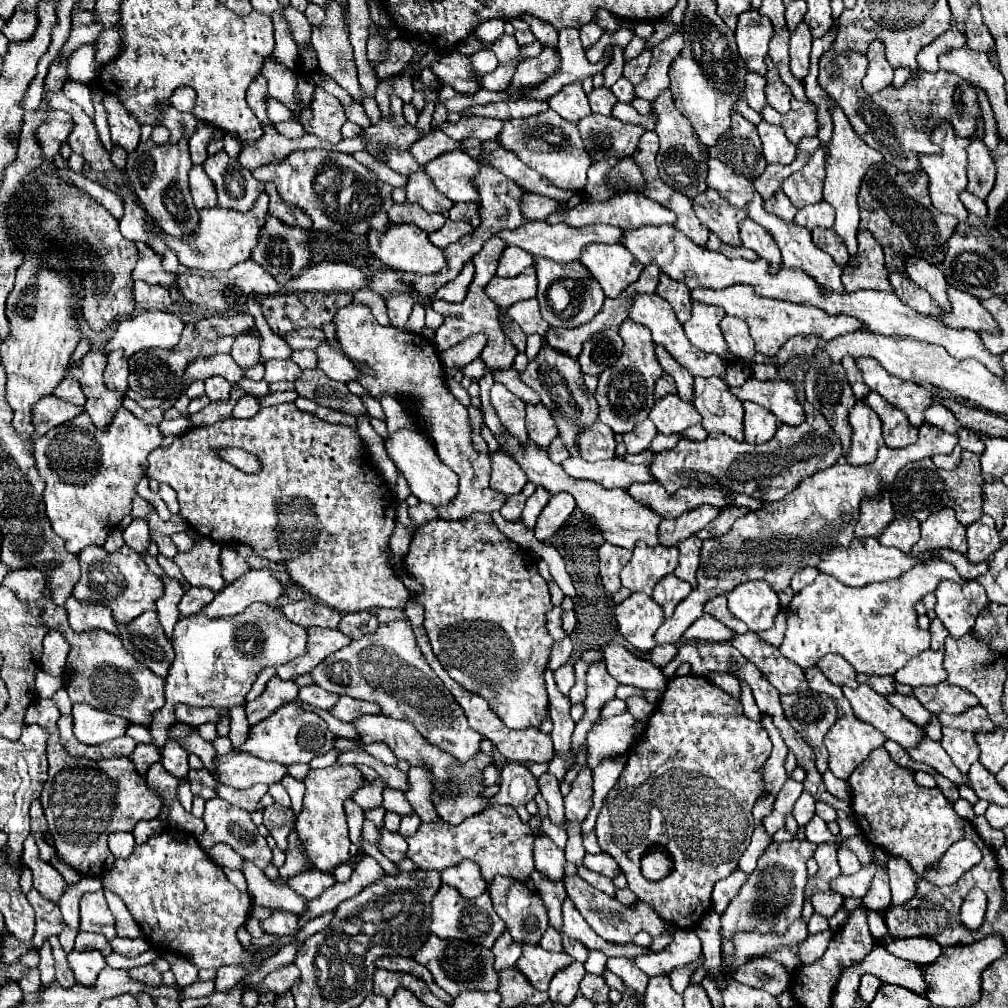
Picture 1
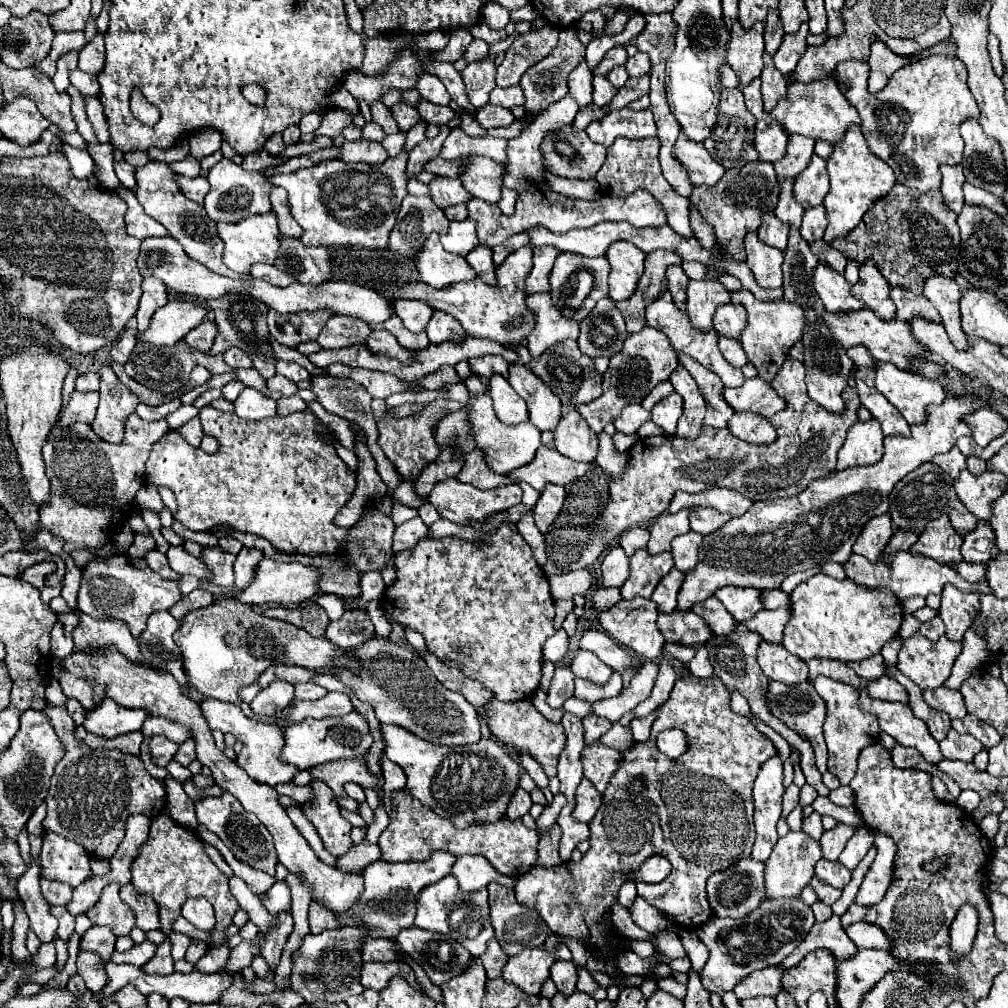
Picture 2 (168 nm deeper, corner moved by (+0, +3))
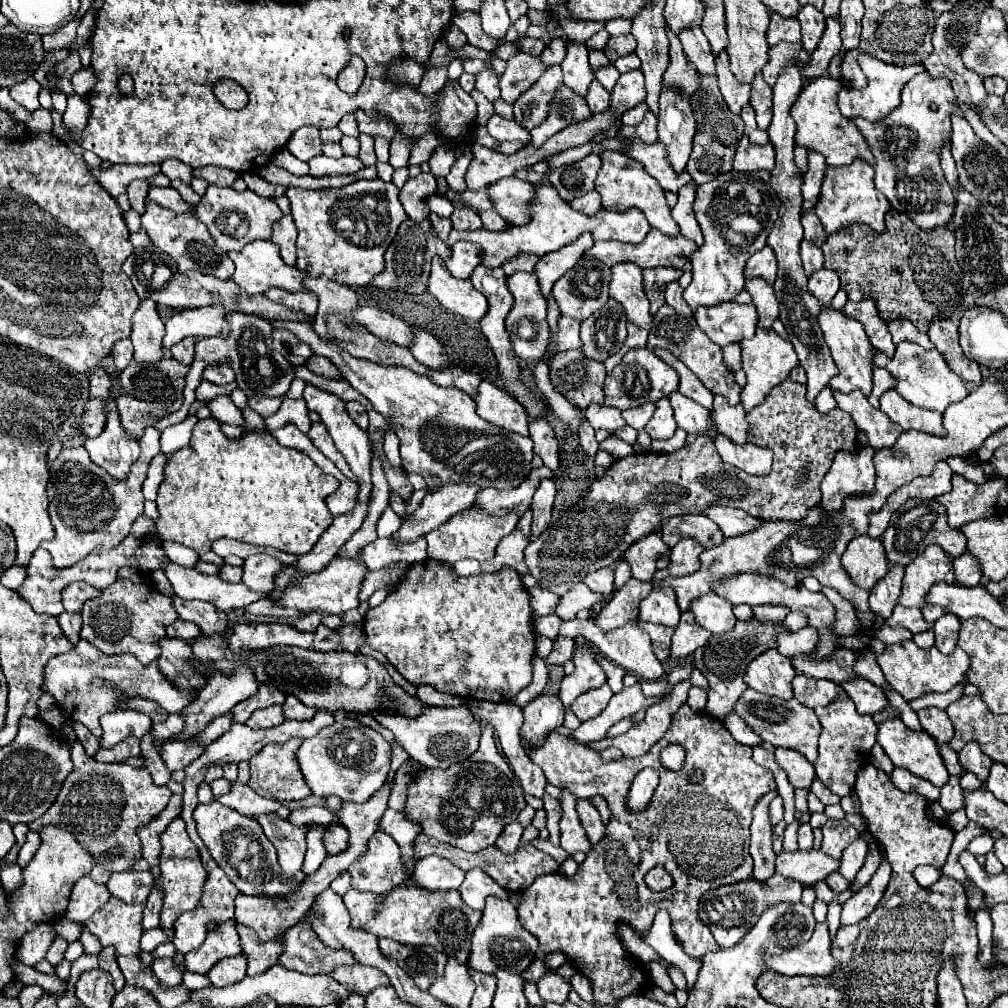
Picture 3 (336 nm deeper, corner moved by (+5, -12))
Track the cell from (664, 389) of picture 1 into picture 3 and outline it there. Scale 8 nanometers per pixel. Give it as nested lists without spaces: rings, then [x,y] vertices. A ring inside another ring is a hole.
[[[645,403],[641,407],[631,407],[629,411],[623,411],[623,419],[627,425],[631,425],[633,429],[643,429],[647,425],[647,421],[651,419],[655,411],[655,405],[653,403]]]

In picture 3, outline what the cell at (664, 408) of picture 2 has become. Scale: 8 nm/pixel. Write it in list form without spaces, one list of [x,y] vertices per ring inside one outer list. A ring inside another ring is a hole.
[[[659,399],[655,403],[655,413],[651,421],[645,425],[645,431],[651,439],[669,439],[677,429],[677,423],[673,419],[673,409],[669,405],[669,399]]]

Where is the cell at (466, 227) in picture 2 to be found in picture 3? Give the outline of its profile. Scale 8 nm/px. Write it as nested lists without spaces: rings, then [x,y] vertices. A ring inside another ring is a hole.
[[[459,241],[453,247],[453,255],[445,259],[449,273],[457,279],[469,279],[473,269],[481,265],[481,247],[471,241]]]

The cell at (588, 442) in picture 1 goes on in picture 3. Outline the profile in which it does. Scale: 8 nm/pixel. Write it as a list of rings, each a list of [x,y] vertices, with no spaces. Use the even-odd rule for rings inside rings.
[[[531,419],[529,437],[535,443],[533,447],[535,455],[539,455],[549,469],[557,469],[559,467],[559,445],[557,445],[551,425],[545,419]]]

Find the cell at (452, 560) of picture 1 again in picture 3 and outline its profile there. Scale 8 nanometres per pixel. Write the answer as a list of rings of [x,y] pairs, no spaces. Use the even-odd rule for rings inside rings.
[[[425,559],[421,563],[413,563],[403,579],[403,583],[387,595],[387,599],[379,607],[371,607],[365,613],[363,619],[363,633],[365,633],[365,643],[371,645],[373,649],[381,651],[391,665],[411,683],[411,685],[431,685],[441,693],[451,693],[459,695],[465,699],[477,699],[477,701],[511,701],[523,687],[531,683],[531,659],[535,655],[535,631],[533,631],[533,617],[531,617],[531,607],[529,607],[529,593],[519,581],[519,573],[511,567],[505,567],[497,573],[491,575],[477,575],[477,577],[457,577],[445,563],[435,563],[433,559]]]

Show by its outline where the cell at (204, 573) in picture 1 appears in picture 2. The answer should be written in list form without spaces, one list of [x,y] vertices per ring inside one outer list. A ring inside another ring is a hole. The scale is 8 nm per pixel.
[[[206,546],[200,554],[200,560],[210,568],[212,574],[210,580],[206,582],[212,582],[220,588],[230,588],[234,584],[234,574],[232,574],[232,566],[236,560],[234,554],[228,554],[218,546]]]

